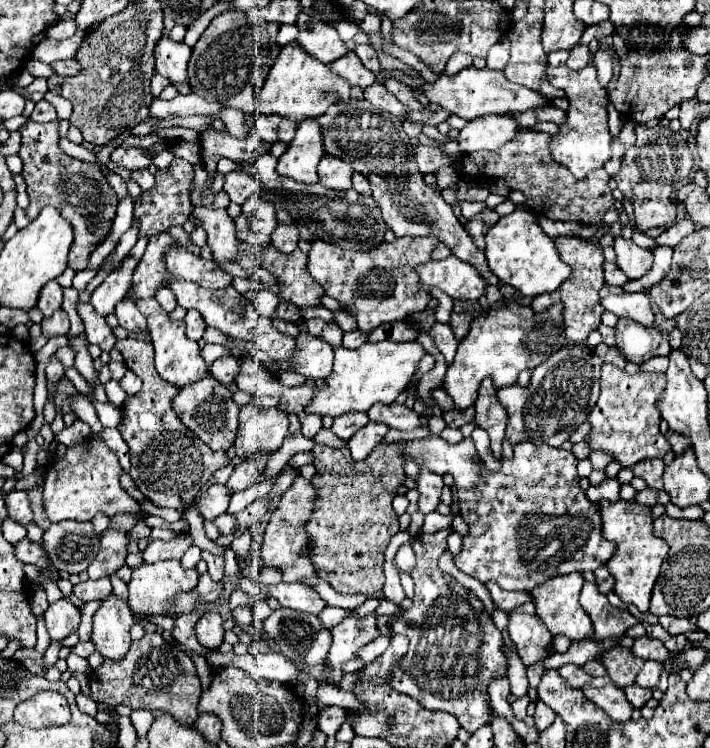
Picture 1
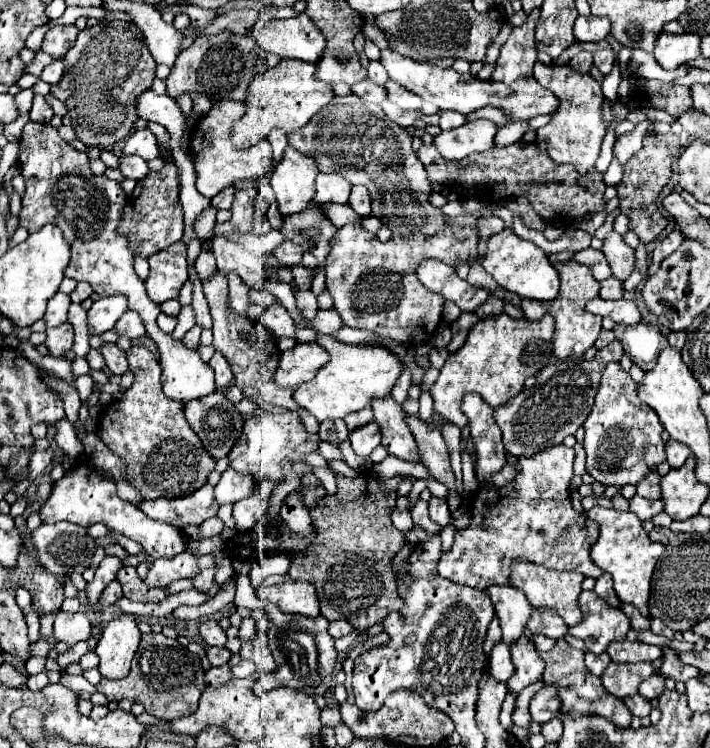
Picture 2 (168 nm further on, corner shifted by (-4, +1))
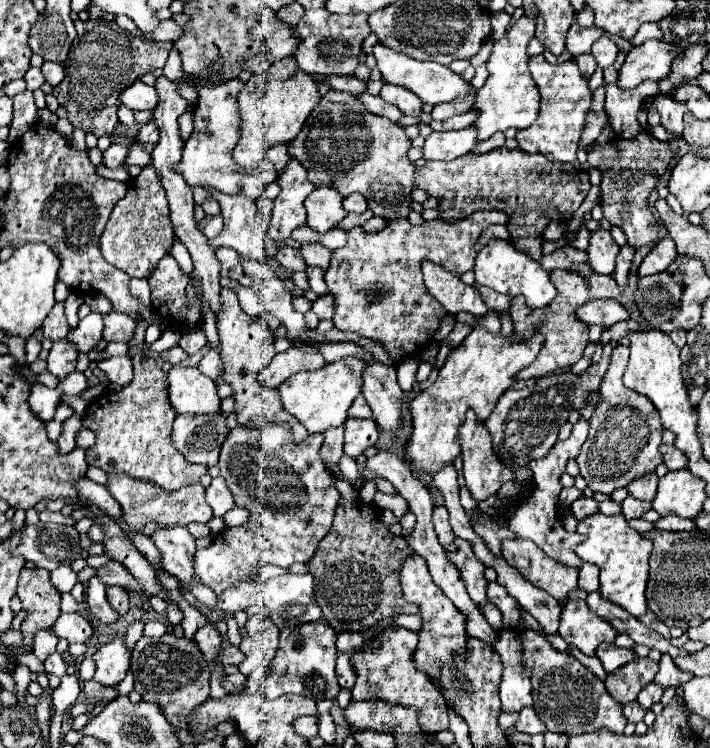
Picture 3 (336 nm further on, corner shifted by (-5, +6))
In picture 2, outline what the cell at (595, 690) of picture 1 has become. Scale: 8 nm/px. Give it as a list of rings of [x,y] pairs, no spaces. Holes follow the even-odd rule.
[[[562,639],[562,641],[556,641],[556,645],[548,653],[540,653],[540,655],[546,663],[546,671],[544,671],[546,685],[558,683],[560,697],[562,697],[562,713],[572,713],[572,715],[592,715],[594,713],[594,715],[602,715],[602,717],[610,719],[618,727],[628,727],[630,725],[632,713],[626,709],[622,699],[606,693],[600,677],[590,675],[590,671],[584,665],[584,651],[572,649]]]

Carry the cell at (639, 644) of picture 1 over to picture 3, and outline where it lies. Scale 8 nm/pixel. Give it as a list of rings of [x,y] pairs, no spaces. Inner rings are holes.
[[[599,644],[595,650],[595,656],[601,660],[603,670],[607,674],[615,672],[617,668],[621,668],[623,664],[627,664],[629,660],[635,660],[635,652],[633,650],[625,650],[625,648],[617,648],[615,644]]]

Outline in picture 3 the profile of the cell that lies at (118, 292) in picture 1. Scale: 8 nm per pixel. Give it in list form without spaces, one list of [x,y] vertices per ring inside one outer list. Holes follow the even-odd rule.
[[[91,312],[77,324],[77,328],[69,330],[67,340],[77,348],[77,352],[89,354],[99,344],[101,332],[103,332],[103,316]]]

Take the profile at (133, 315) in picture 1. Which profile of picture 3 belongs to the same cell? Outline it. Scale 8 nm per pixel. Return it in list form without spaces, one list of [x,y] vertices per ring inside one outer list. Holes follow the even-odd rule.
[[[111,310],[109,314],[103,314],[103,340],[107,342],[129,342],[135,332],[135,320],[123,312]]]

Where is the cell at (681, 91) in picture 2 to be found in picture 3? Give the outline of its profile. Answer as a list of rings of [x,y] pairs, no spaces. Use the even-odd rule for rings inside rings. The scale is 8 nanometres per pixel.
[[[669,96],[657,98],[655,106],[657,106],[659,114],[661,114],[661,126],[667,128],[669,132],[681,136],[683,134],[683,116],[685,116],[687,110],[679,102],[671,100]]]

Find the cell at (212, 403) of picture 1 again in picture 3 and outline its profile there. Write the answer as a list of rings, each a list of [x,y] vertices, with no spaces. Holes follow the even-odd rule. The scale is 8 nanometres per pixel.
[[[177,416],[173,422],[171,440],[187,462],[215,466],[219,450],[227,438],[229,428],[219,416]]]

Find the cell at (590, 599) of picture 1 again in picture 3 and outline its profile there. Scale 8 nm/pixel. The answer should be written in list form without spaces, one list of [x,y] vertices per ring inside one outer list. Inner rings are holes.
[[[571,600],[561,610],[559,636],[585,656],[593,656],[601,642],[613,642],[617,632],[599,616],[595,616],[583,600]]]

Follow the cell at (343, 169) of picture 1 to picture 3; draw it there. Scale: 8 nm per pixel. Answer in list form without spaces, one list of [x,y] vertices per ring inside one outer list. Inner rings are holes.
[[[329,186],[315,188],[305,200],[305,210],[307,226],[319,234],[329,232],[347,216],[343,212],[343,196],[339,196],[339,192]]]

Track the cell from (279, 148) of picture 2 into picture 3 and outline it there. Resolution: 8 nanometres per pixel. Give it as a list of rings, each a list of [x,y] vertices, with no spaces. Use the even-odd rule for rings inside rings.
[[[275,146],[267,152],[267,158],[269,162],[275,166],[275,170],[281,174],[285,170],[285,164],[289,162],[289,156],[287,156],[287,146]]]

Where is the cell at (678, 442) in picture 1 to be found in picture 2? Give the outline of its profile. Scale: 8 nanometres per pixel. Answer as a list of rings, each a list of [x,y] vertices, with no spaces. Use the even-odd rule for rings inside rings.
[[[670,439],[670,441],[666,443],[666,455],[668,455],[670,467],[672,467],[672,469],[678,469],[678,467],[684,465],[684,461],[686,461],[692,453],[690,453],[690,449],[688,449],[686,445]]]

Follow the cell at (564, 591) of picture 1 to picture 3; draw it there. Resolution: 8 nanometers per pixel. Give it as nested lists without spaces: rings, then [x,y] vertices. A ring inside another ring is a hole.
[[[501,540],[501,554],[533,586],[549,592],[557,600],[567,598],[567,594],[577,588],[579,568],[563,566],[551,560],[545,552],[541,552],[535,544],[527,540]]]

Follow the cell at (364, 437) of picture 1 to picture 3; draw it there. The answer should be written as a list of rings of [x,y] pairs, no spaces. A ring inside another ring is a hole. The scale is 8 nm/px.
[[[347,418],[345,424],[345,448],[343,452],[351,458],[361,456],[369,446],[375,446],[379,438],[379,430],[375,420],[359,420],[359,418]]]

